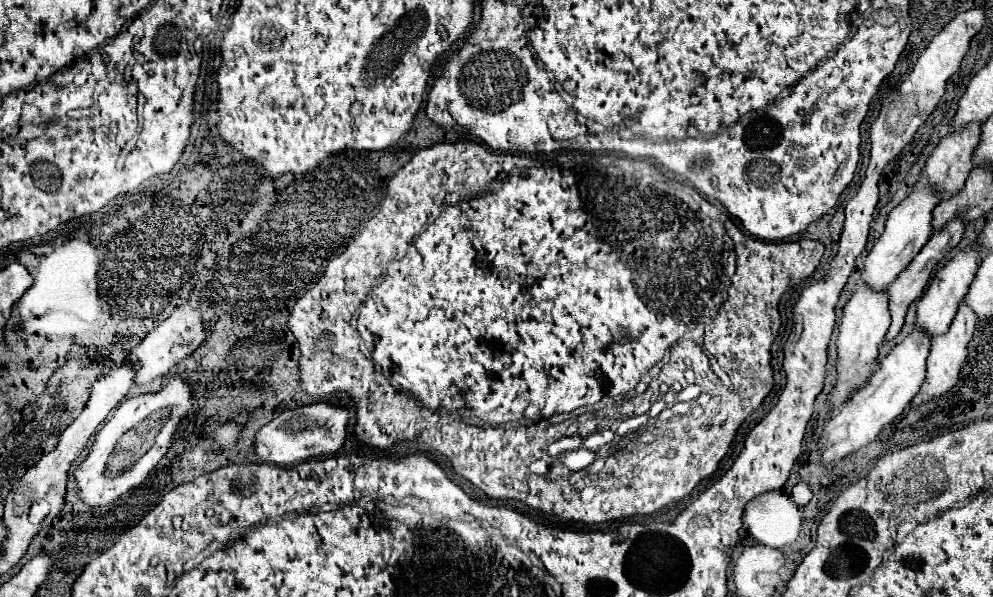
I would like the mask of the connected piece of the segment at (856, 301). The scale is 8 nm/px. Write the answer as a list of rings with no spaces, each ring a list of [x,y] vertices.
[[[860,284],[848,304],[844,306],[844,316],[838,334],[838,384],[830,398],[830,408],[840,408],[852,392],[856,392],[870,376],[874,360],[878,358],[878,348],[884,342],[884,336],[890,326],[890,310],[886,292],[870,292],[866,284]]]

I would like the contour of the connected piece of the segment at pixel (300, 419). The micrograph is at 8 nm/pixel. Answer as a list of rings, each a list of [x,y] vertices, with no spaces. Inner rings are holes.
[[[314,402],[308,406],[284,410],[256,434],[256,454],[262,460],[270,460],[278,466],[290,466],[312,456],[334,454],[344,446],[348,434],[348,420],[350,408],[330,402]]]

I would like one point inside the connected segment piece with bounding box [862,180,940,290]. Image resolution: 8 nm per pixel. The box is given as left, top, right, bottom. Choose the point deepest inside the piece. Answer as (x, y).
(909, 225)

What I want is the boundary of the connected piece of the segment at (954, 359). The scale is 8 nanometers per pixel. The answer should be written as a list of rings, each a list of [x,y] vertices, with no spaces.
[[[962,302],[958,306],[958,312],[956,312],[948,332],[944,332],[942,336],[934,336],[932,338],[932,352],[928,356],[926,382],[922,384],[920,392],[914,396],[912,406],[918,406],[922,402],[928,402],[928,400],[948,392],[958,382],[958,372],[960,372],[960,366],[966,360],[966,346],[968,346],[968,342],[970,342],[970,338],[974,334],[974,326],[976,326],[976,316],[974,316],[974,312],[970,312],[970,306],[966,306],[966,302]]]

